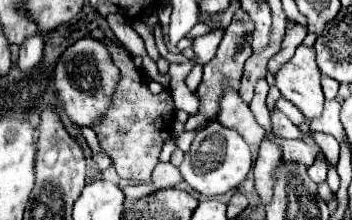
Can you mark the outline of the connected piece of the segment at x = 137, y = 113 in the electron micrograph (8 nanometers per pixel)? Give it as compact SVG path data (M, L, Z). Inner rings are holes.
M104 37L104 43L110 51L112 61L120 69L120 81L112 95L112 107L92 129L98 135L102 151L112 159L116 173L122 179L148 183L152 179L154 167L158 165L160 149L164 141L168 141L168 127L174 123L174 97L168 89L154 95L144 81L144 71L134 65L130 53L126 49L120 49L112 37Z

